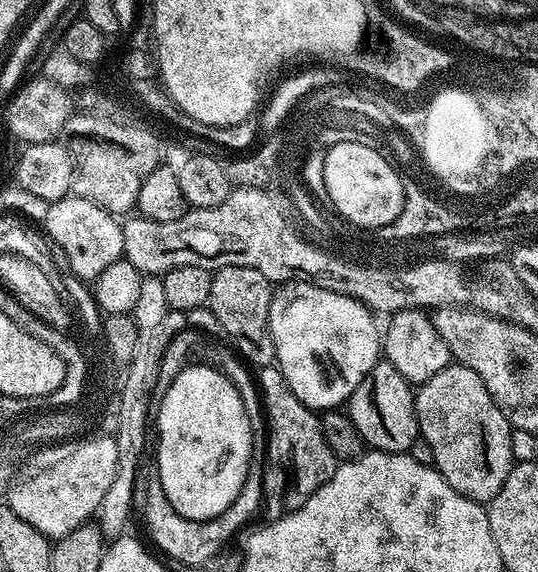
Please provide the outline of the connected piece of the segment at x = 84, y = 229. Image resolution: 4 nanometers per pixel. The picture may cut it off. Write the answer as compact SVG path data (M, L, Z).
M67 195L61 200L50 203L47 218L43 222L44 235L61 247L65 260L69 263L68 271L82 282L92 282L102 276L116 260L122 259L124 234L122 221L106 208L87 202L87 198Z

